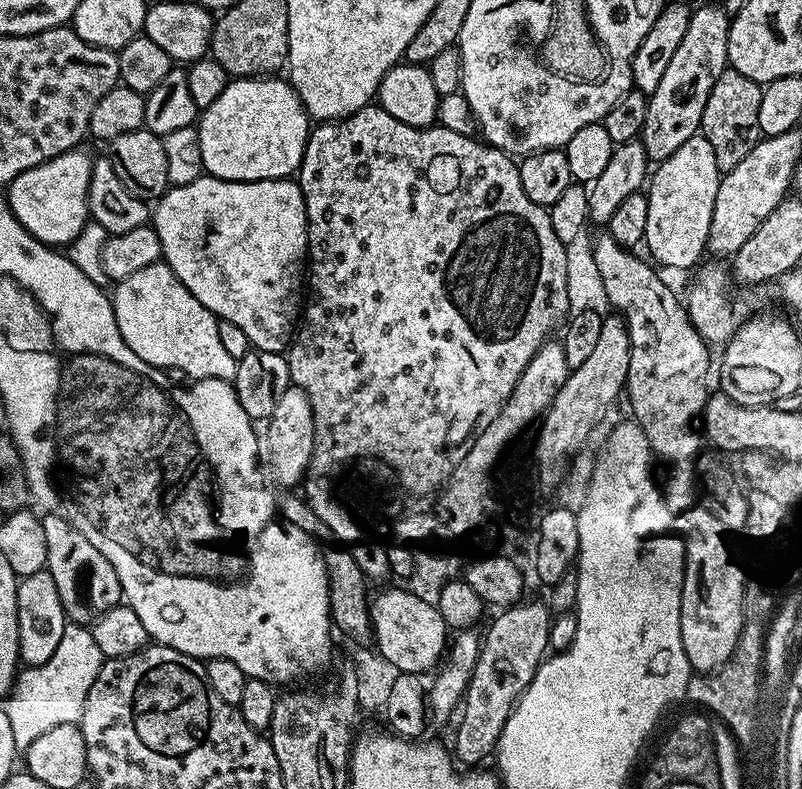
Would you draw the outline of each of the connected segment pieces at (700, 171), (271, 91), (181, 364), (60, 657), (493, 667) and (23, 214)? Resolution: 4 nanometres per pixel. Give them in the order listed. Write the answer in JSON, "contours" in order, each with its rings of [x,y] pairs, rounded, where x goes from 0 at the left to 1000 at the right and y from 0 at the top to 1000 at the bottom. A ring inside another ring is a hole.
{"contours":[[[[875,170],[850,180],[835,200],[817,209],[805,233],[810,267],[805,275],[802,313],[808,314],[807,323],[824,341],[867,341],[874,333],[873,323],[879,323],[883,312],[885,279],[890,276],[890,251],[895,251],[899,222],[895,205],[890,205],[890,190]]],[[[289,99],[286,100],[282,114],[277,114],[272,129],[267,134],[253,138],[247,152],[247,166],[249,170],[249,184],[252,185],[252,205],[254,217],[261,223],[271,223],[273,228],[352,228],[363,224],[373,214],[379,191],[384,184],[384,169],[387,166],[387,148],[384,141],[379,138],[378,129],[372,124],[372,119],[365,114],[364,108],[354,99]]],[[[196,332],[177,337],[177,342],[148,356],[143,365],[145,371],[141,369],[137,379],[147,418],[157,439],[162,439],[177,459],[201,469],[221,466],[239,477],[241,483],[293,483],[296,456],[287,454],[286,446],[277,440],[277,428],[272,428],[274,407],[232,368],[232,362],[227,362],[209,335]]],[[[85,793],[81,795],[77,814],[72,814],[72,824],[67,824],[62,839],[31,845],[21,856],[20,864],[7,883],[7,901],[12,920],[17,924],[21,949],[32,951],[42,935],[57,930],[57,925],[67,925],[67,920],[100,916],[107,880],[112,880],[112,869],[117,869],[117,859],[122,859],[122,849],[131,835],[127,824],[122,824],[122,814],[117,814],[108,795]]],[[[651,760],[647,766],[635,767],[622,776],[626,777],[615,786],[606,804],[602,802],[596,838],[592,839],[591,849],[587,852],[586,864],[582,867],[574,896],[576,910],[566,933],[564,954],[569,966],[581,973],[600,970],[596,967],[607,958],[610,962],[617,952],[620,938],[630,923],[630,915],[633,914],[638,899],[642,897],[643,888],[648,886],[656,869],[665,863],[666,854],[670,853],[685,823],[683,806],[688,779],[677,762]]],[[[96,185],[35,213],[7,238],[10,264],[42,302],[61,312],[87,312],[111,281],[110,237],[116,199]]]]}

